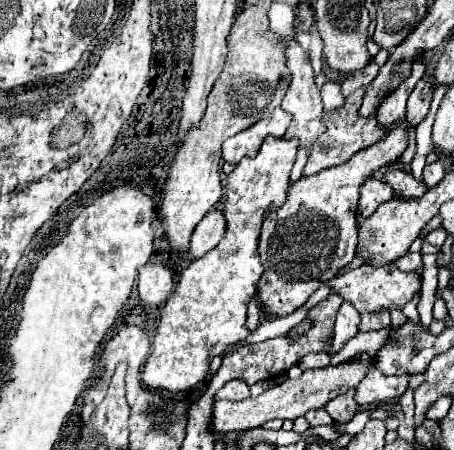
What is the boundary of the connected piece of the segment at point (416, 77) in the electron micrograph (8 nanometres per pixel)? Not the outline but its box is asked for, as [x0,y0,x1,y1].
[376,61,424,127]

